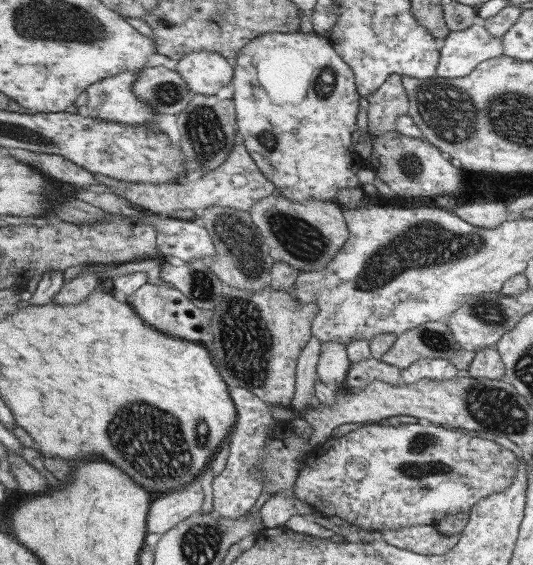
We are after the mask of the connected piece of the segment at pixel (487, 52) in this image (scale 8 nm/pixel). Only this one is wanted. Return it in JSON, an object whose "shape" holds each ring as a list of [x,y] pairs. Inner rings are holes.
{"shape":[[[480,24],[462,32],[448,32],[444,46],[440,48],[438,78],[462,78],[468,76],[480,62],[502,56],[500,38],[490,38]]]}

